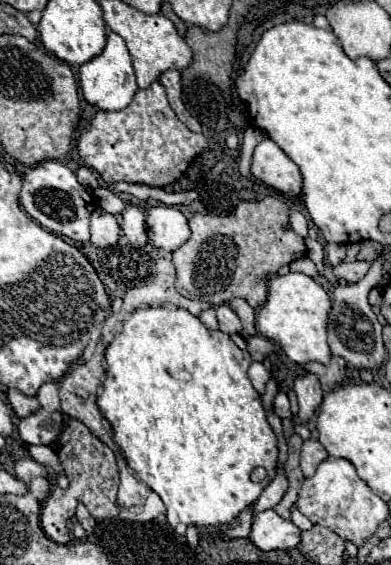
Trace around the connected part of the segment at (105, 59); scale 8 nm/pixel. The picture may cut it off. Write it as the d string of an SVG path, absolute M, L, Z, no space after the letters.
M113 31L107 33L107 45L105 45L103 53L81 65L79 83L81 83L83 97L91 105L97 105L103 111L119 111L119 109L125 109L131 103L131 99L137 91L137 79L135 79L129 49L127 49L121 35L117 35Z

